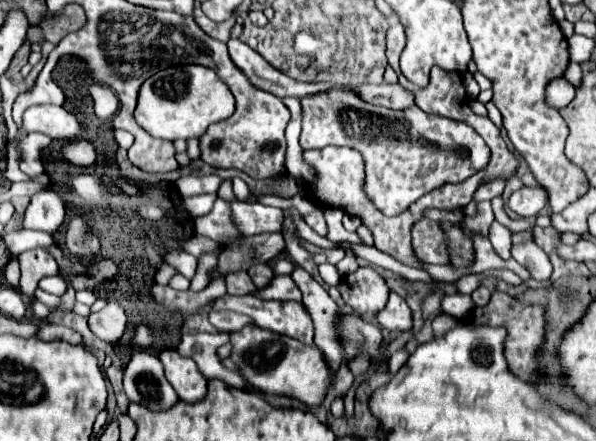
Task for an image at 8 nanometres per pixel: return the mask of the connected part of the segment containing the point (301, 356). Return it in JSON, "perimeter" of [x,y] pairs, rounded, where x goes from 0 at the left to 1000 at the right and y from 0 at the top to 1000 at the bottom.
{"perimeter":[[[416,737],[403,751],[393,751],[386,760],[386,778],[393,778],[389,814],[399,823],[403,850],[443,891],[483,896],[503,905],[513,918],[537,918],[564,855],[564,841],[550,828],[544,800],[534,787],[513,782],[463,751],[440,746],[433,737]]]}

